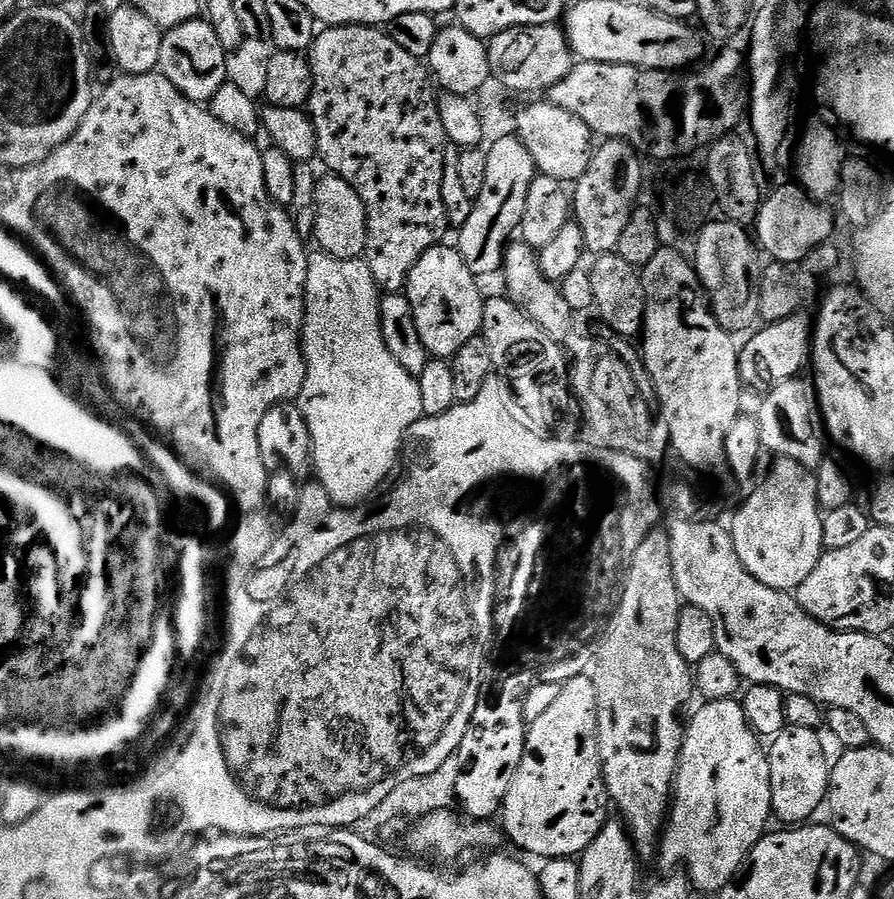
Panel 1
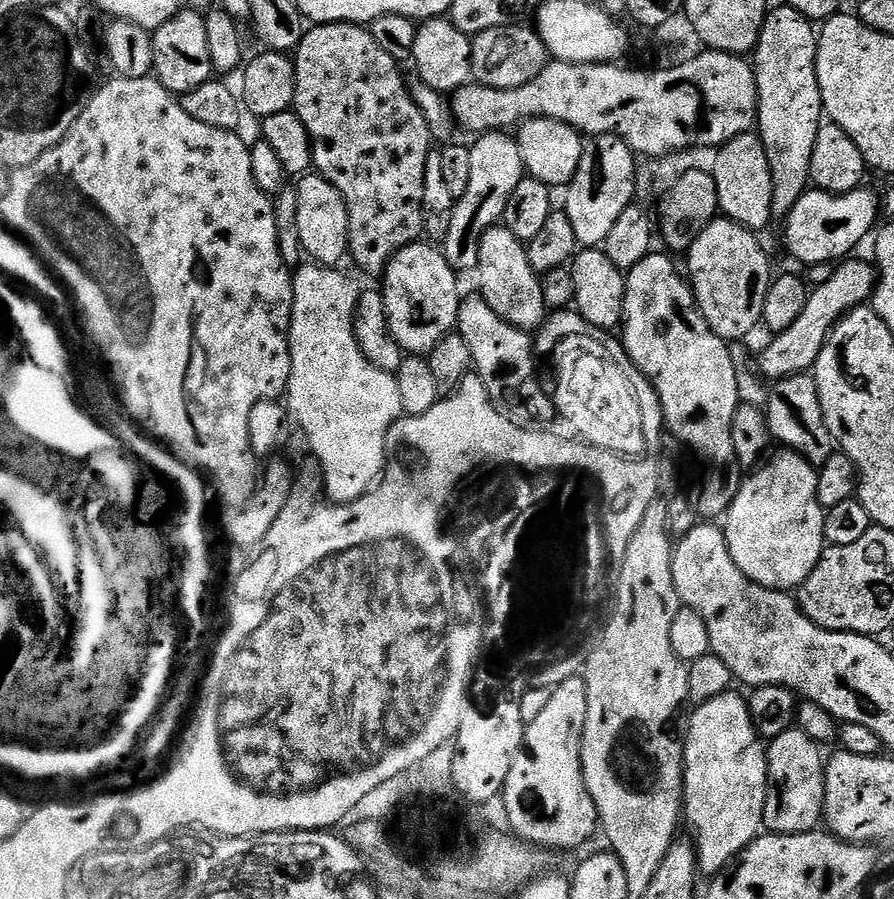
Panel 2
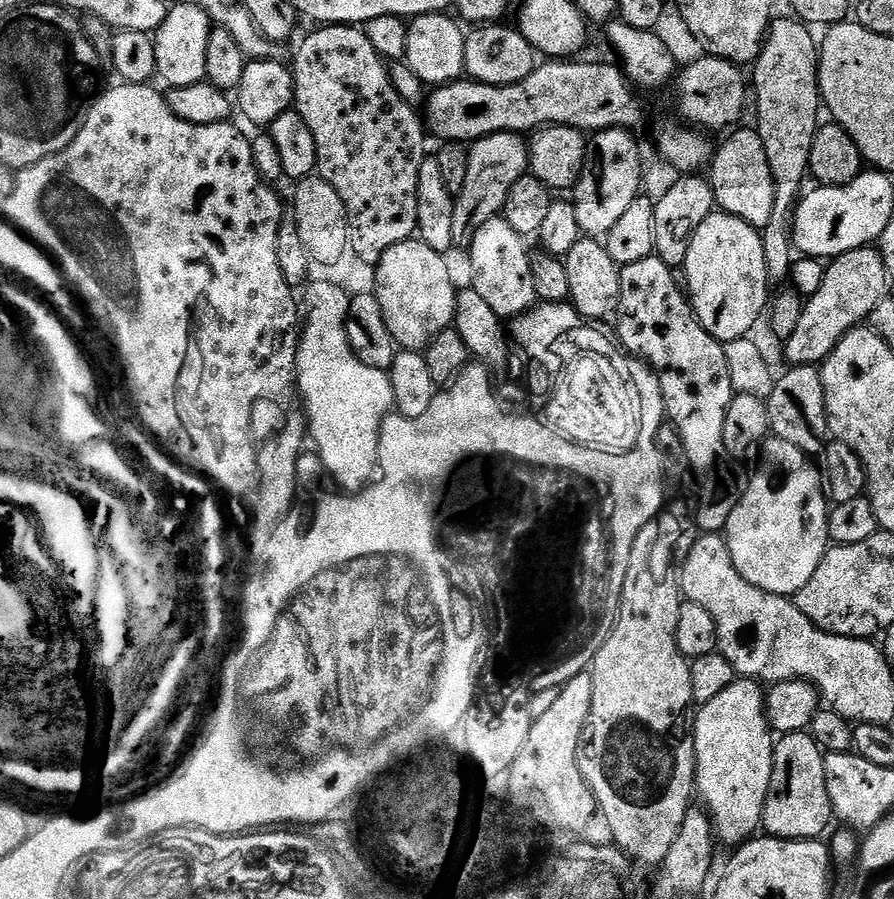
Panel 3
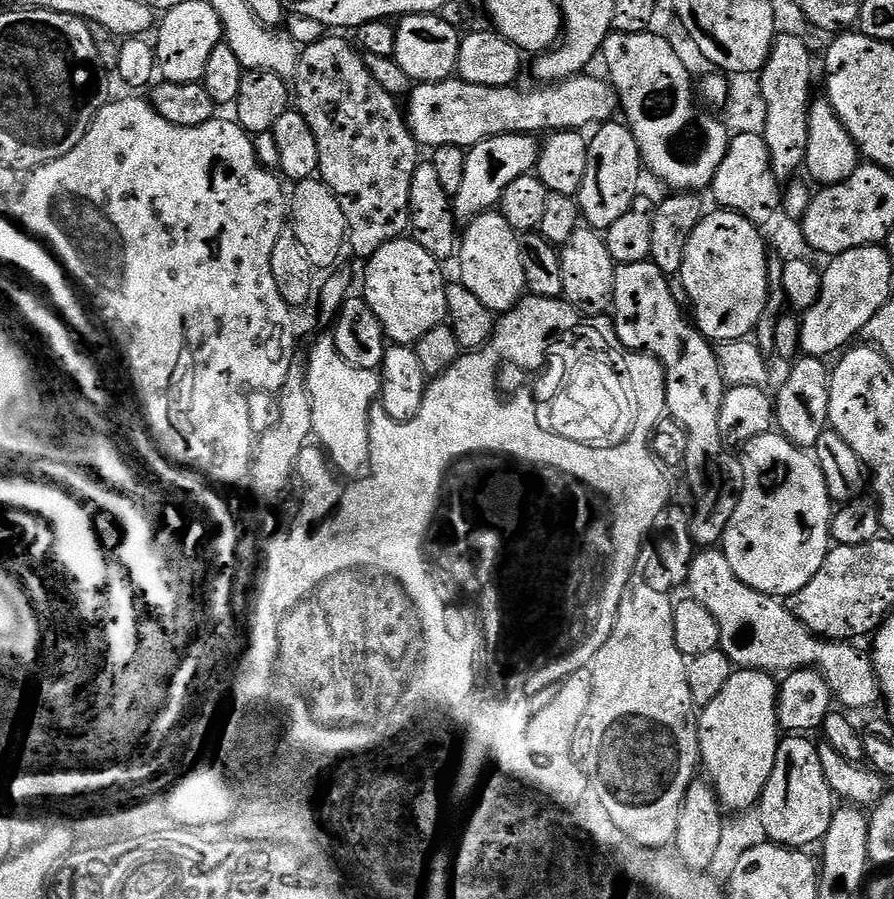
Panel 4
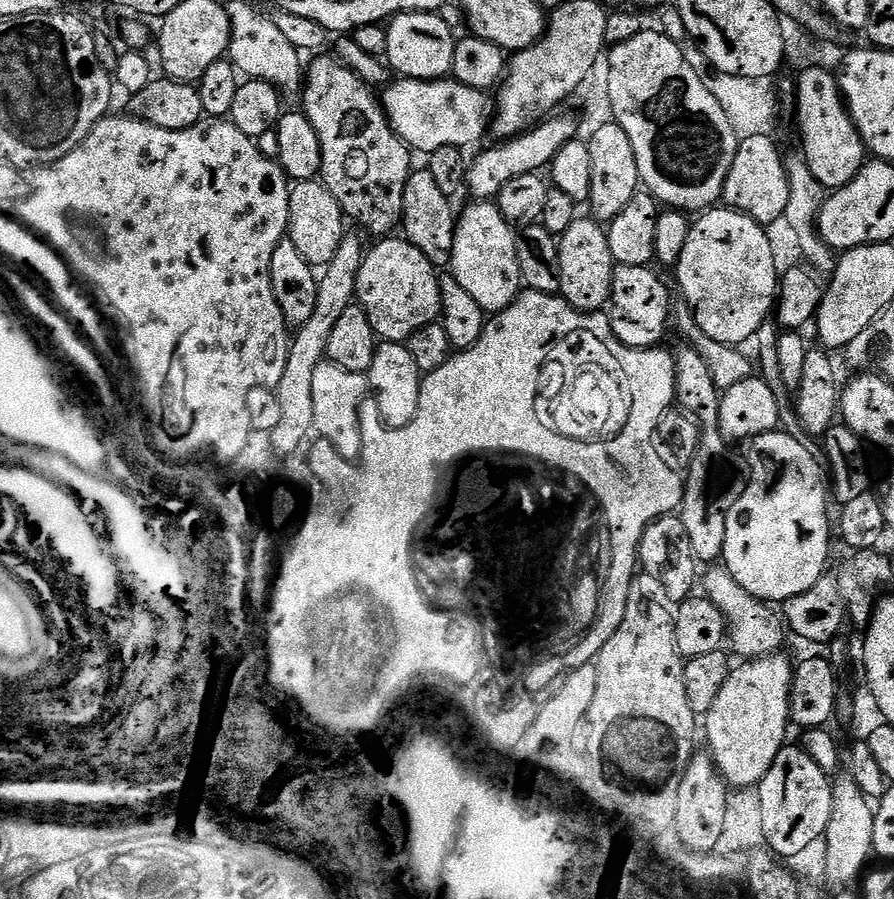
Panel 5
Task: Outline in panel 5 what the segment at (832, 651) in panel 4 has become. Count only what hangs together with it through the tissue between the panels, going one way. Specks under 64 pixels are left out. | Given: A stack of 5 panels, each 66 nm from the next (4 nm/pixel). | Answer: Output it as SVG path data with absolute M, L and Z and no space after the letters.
M712 566L708 573L705 571L702 576L703 595L722 610L724 620L728 623L728 636L730 637L731 651L737 652L740 658L759 658L762 656L774 656L781 651L786 637L786 625L779 615L771 612L769 605L765 601L754 598L734 578L723 566Z

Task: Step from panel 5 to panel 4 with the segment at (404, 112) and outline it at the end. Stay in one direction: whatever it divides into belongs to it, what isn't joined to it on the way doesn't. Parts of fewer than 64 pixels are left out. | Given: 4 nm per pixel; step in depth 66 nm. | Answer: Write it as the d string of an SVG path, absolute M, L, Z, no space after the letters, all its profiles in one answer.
M588 75L544 82L536 86L540 88L528 88L525 92L519 92L516 86L474 86L459 78L439 80L437 84L417 83L406 96L408 128L416 143L428 150L442 146L458 146L467 150L489 136L510 132L548 134L588 130L611 121L615 117L612 115L618 112L618 101L611 83Z

